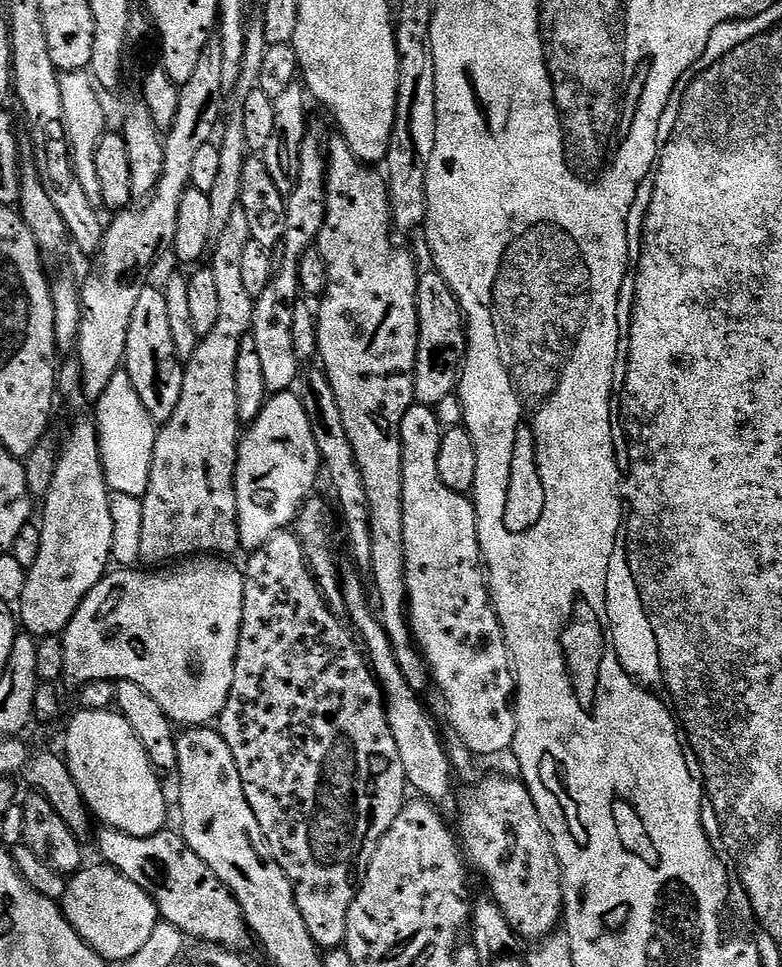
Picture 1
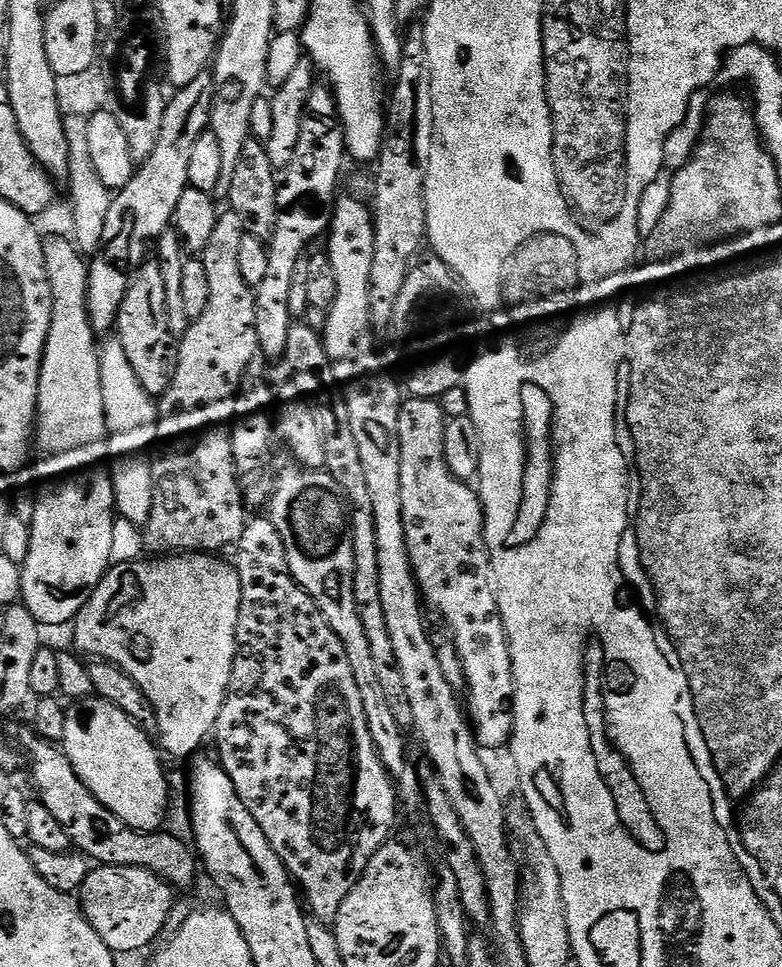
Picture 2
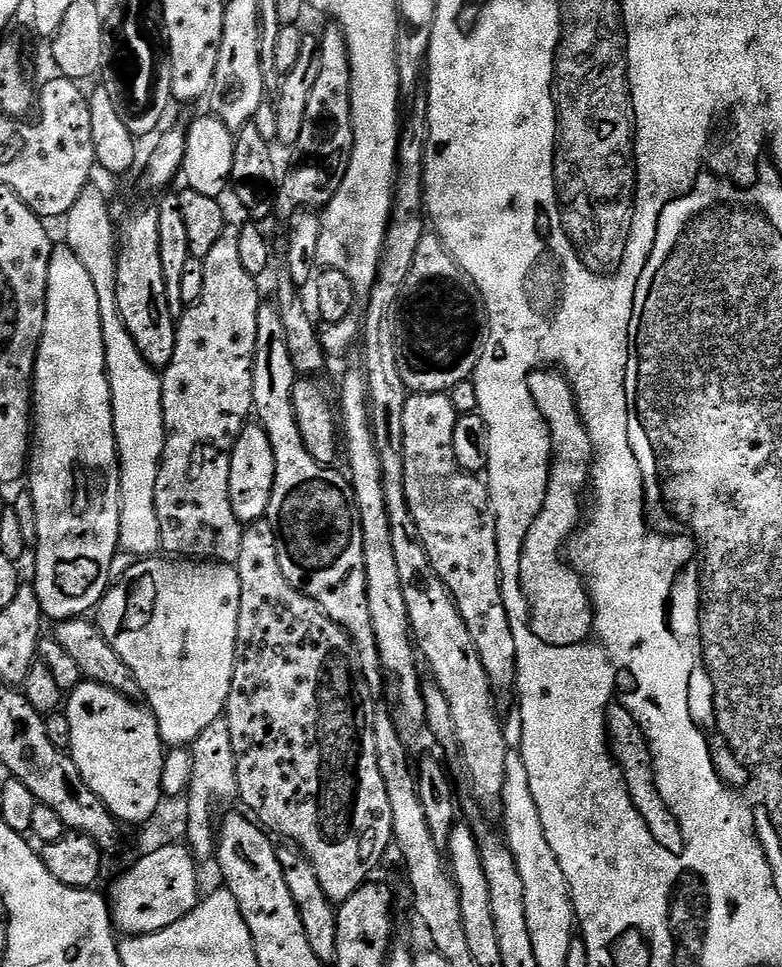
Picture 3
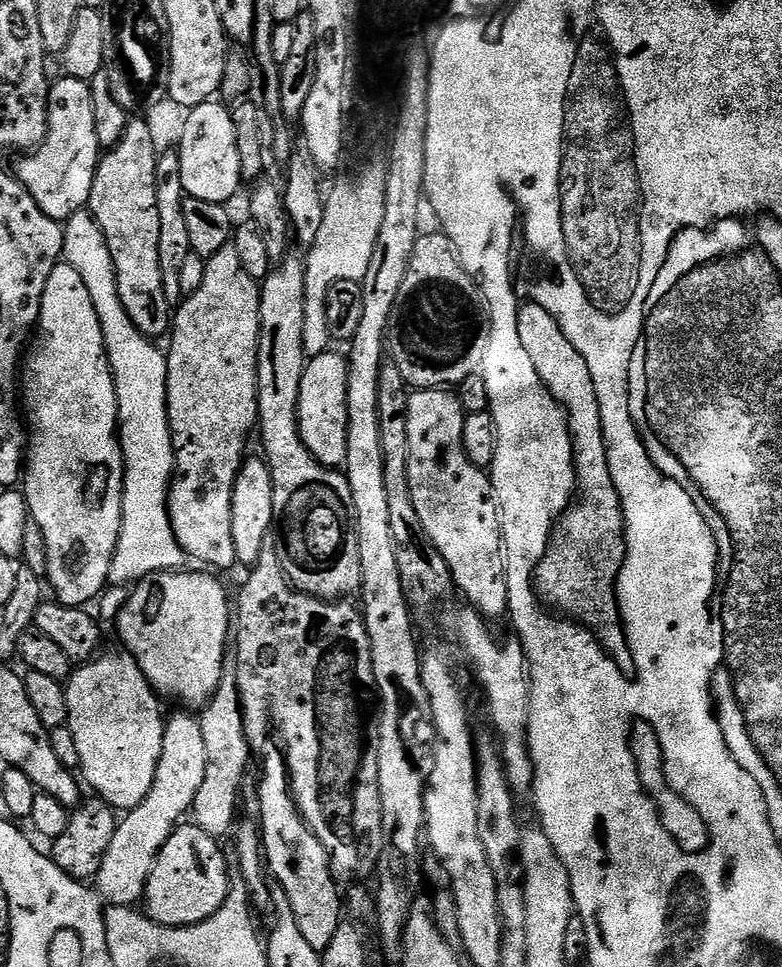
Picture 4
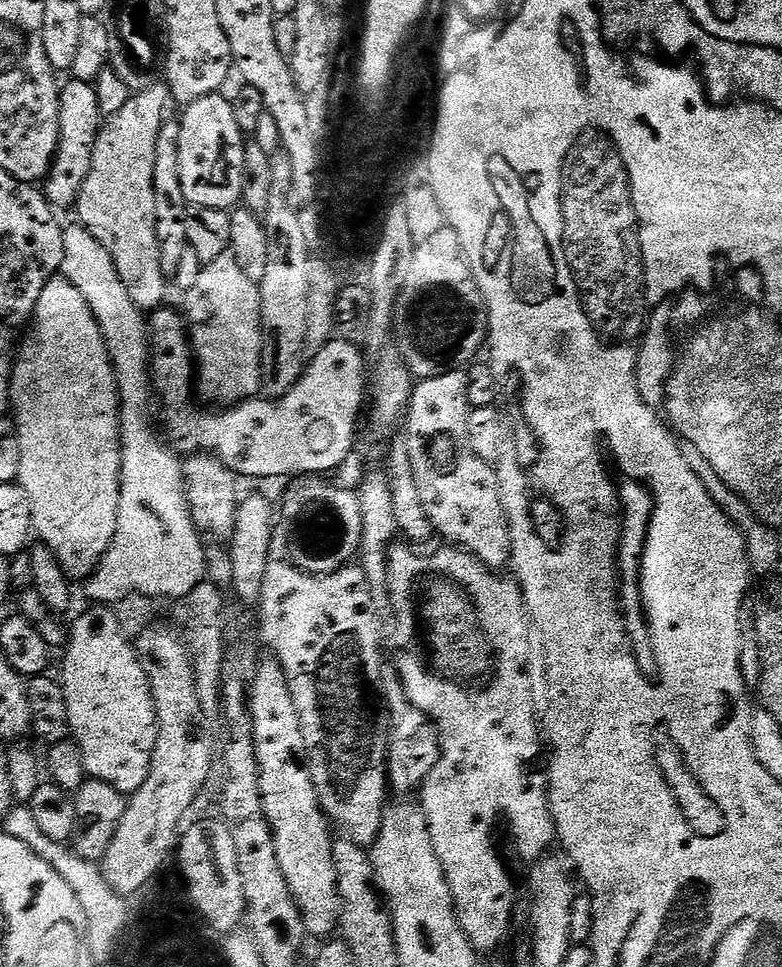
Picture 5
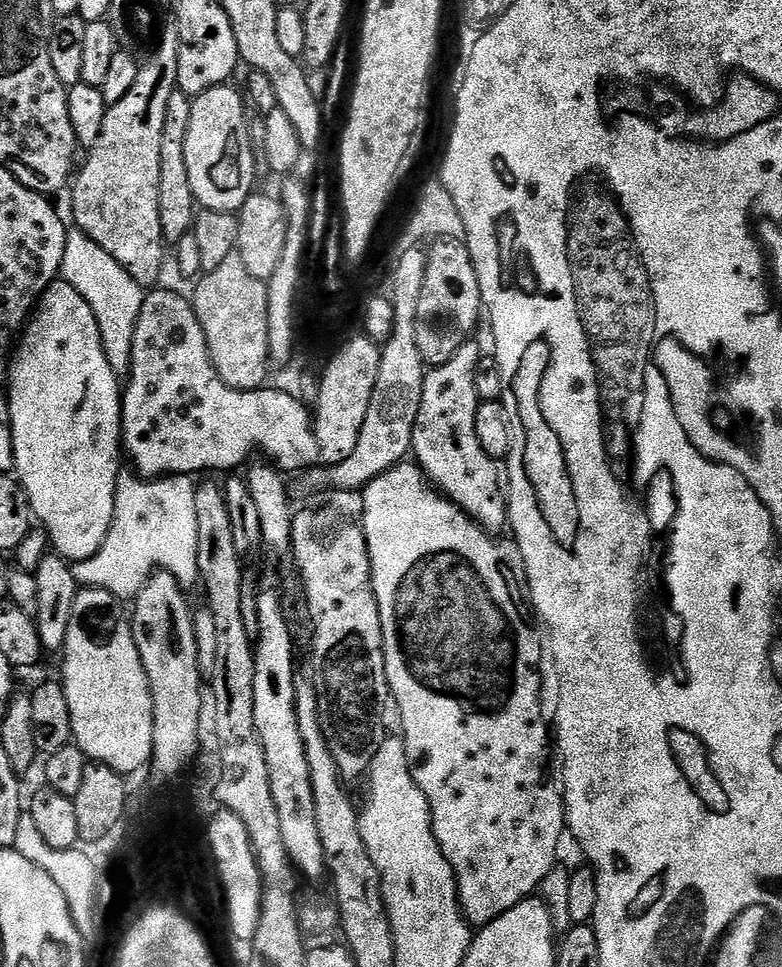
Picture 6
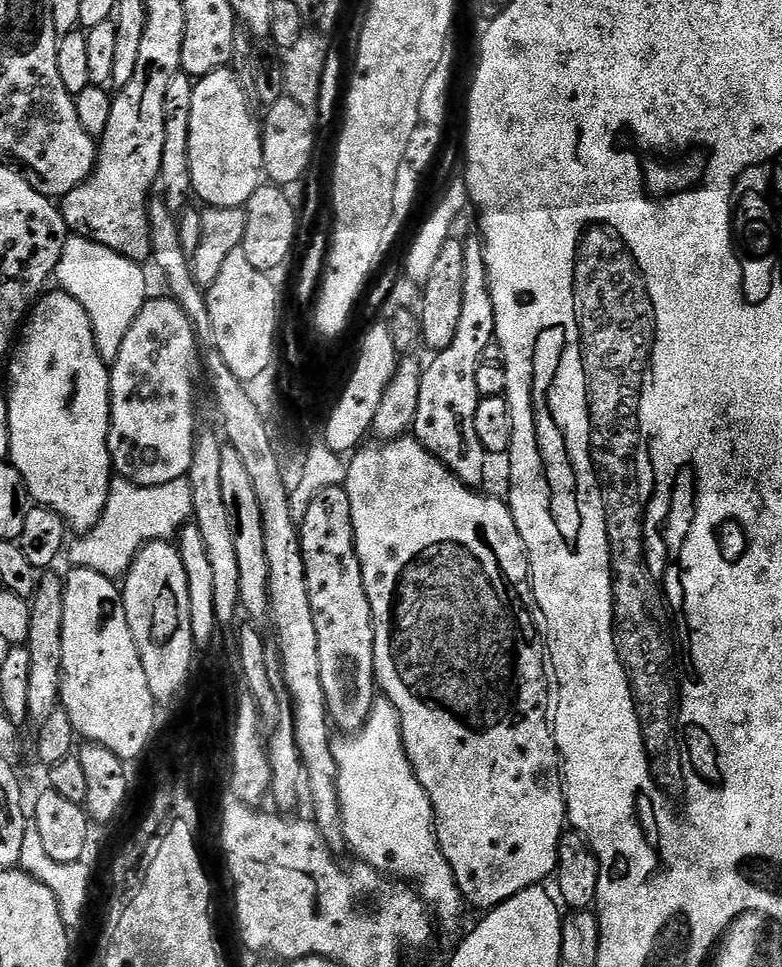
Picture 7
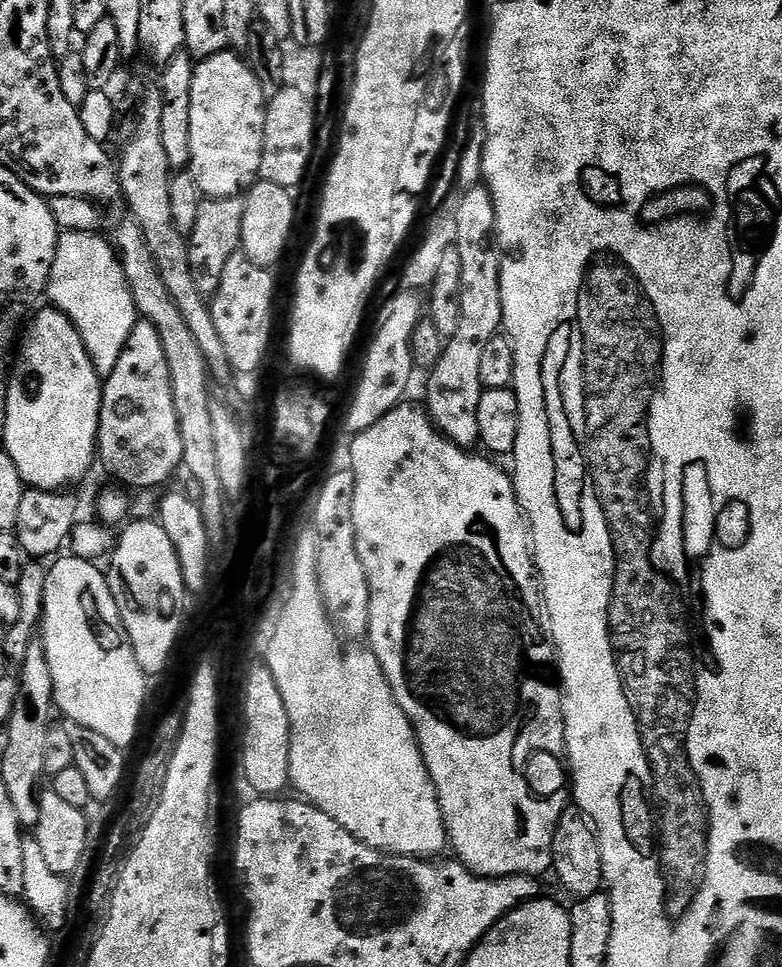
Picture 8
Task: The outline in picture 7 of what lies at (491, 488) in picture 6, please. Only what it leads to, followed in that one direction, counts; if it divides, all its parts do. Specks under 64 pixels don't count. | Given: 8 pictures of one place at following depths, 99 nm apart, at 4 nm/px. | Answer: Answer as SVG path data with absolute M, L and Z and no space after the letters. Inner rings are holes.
M473 234L464 240L462 260L462 319L458 322L458 334L446 350L435 353L426 364L418 390L418 410L411 431L419 444L426 446L434 458L438 458L461 482L469 488L479 489L484 480L486 453L478 442L478 430L474 430L474 414L482 397L478 394L478 366L484 352L496 334L494 298L490 298L490 282L484 257L484 241Z

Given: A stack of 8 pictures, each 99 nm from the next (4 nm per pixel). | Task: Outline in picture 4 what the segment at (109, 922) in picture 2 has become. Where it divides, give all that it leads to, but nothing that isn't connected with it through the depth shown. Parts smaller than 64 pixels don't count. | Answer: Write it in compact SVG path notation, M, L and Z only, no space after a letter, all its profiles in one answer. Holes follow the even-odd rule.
M184 822L172 829L170 838L157 854L148 880L144 884L142 908L149 920L161 924L163 928L189 928L192 924L210 918L226 902L228 893L228 866L224 852L220 849L221 841L211 836L196 823Z

